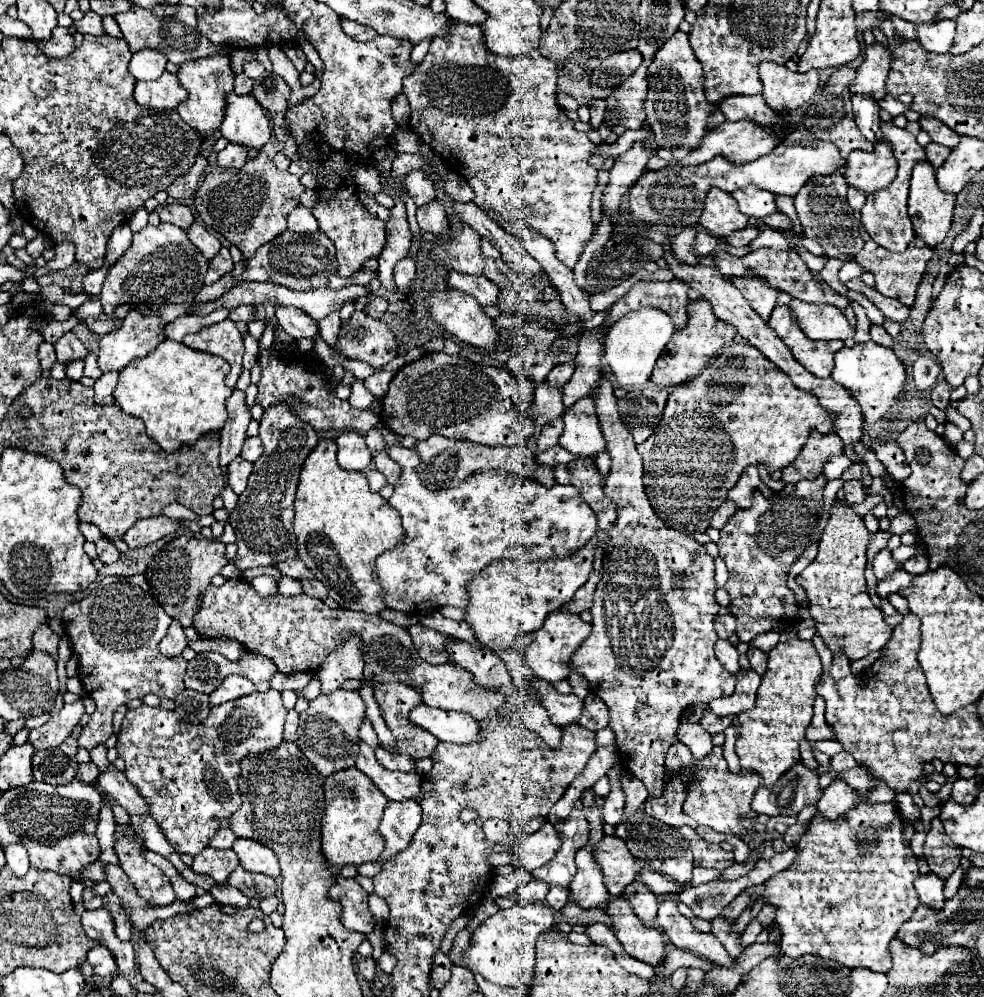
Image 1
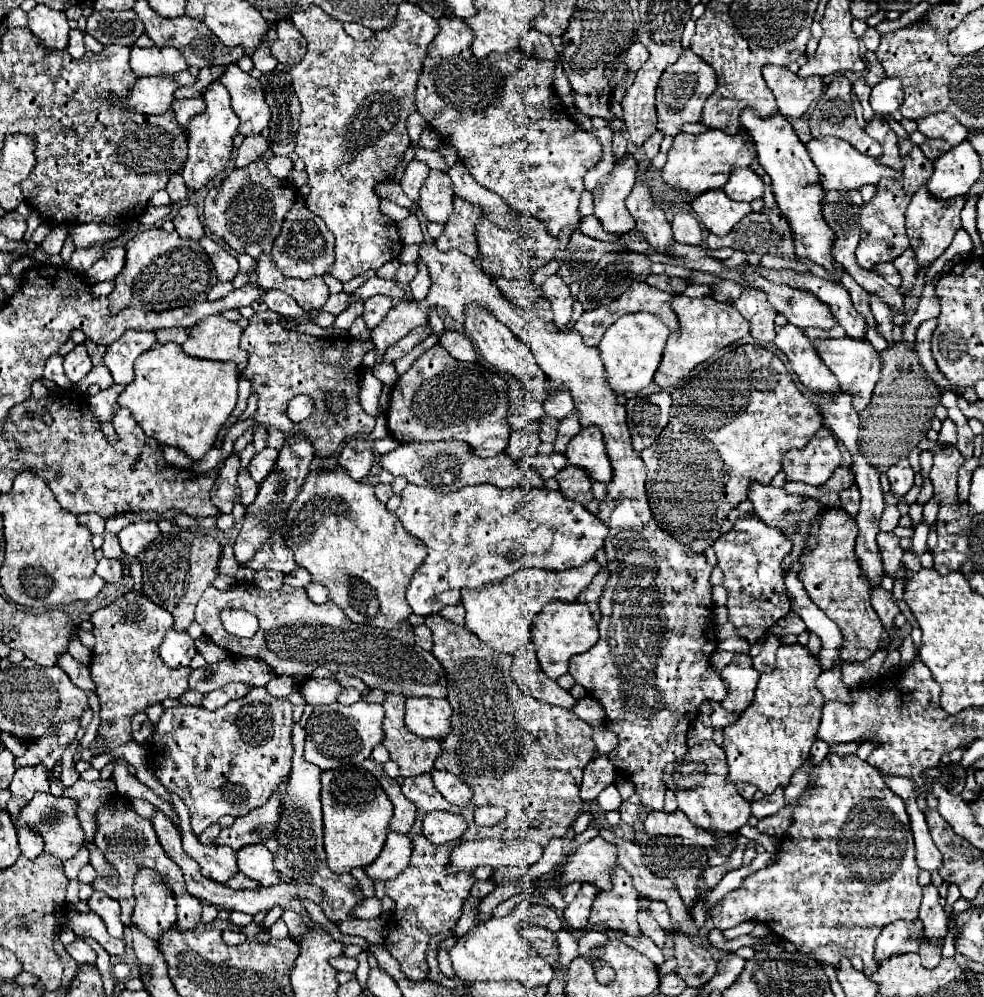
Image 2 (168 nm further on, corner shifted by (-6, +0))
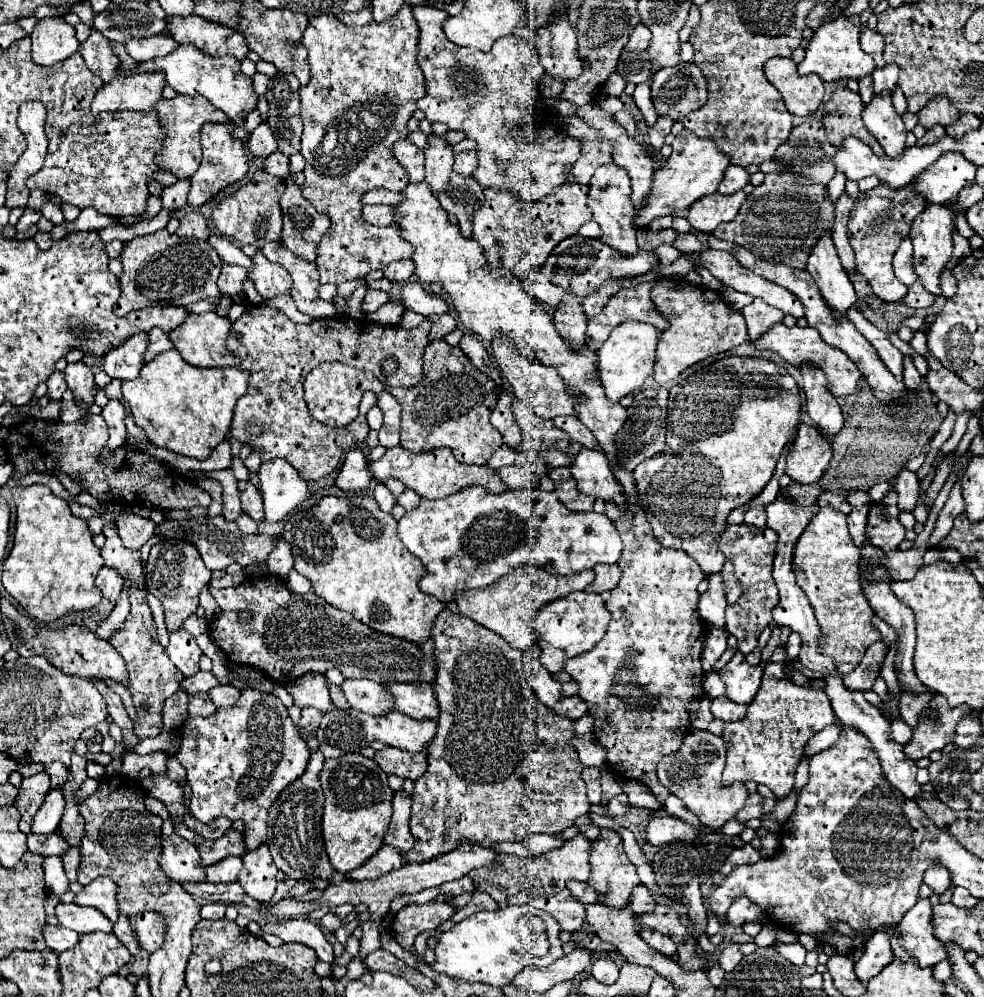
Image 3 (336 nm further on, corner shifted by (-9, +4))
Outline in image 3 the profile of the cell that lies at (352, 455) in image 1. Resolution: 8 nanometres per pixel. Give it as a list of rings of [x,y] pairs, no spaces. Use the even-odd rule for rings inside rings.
[[[355,446],[347,452],[343,468],[335,480],[341,490],[365,490],[371,482],[369,460],[361,446]]]

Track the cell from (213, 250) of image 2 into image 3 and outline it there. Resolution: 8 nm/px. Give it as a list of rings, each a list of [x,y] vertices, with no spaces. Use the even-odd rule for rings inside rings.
[[[223,264],[223,270],[221,270],[221,276],[217,280],[219,284],[219,290],[229,294],[229,296],[235,296],[237,292],[243,290],[243,280],[247,276],[247,270],[243,266],[237,266],[237,264]]]

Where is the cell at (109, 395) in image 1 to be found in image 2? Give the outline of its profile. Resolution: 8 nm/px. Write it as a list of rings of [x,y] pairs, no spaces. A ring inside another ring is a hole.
[[[114,384],[112,388],[100,390],[96,396],[90,396],[90,398],[88,398],[88,404],[90,404],[92,412],[94,412],[94,418],[98,420],[100,429],[112,444],[116,443],[118,440],[112,425],[112,418],[114,418],[116,410],[120,408],[118,402],[116,402],[116,398],[118,398],[118,394],[120,394],[122,390],[124,390],[124,386]]]

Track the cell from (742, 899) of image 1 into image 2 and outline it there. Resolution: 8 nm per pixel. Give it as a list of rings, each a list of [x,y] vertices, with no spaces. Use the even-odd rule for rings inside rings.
[[[828,752],[826,758],[816,768],[812,768],[808,786],[810,788],[802,794],[802,798],[798,800],[798,806],[794,806],[794,810],[792,810],[792,824],[790,824],[788,832],[784,834],[784,838],[780,842],[776,860],[770,866],[766,866],[766,868],[746,876],[738,890],[728,892],[722,900],[718,900],[712,906],[712,910],[710,910],[710,918],[712,918],[712,922],[714,922],[714,926],[718,930],[726,930],[726,928],[738,926],[738,924],[742,924],[746,920],[764,922],[776,936],[790,940],[800,952],[814,954],[820,962],[828,962],[832,966],[838,966],[838,962],[842,958],[860,956],[864,960],[864,972],[870,976],[870,974],[874,974],[878,970],[878,964],[874,962],[874,942],[876,942],[880,930],[886,924],[896,922],[896,920],[916,920],[918,918],[918,904],[902,904],[902,896],[904,898],[918,898],[918,880],[916,880],[918,878],[918,866],[914,862],[914,840],[912,840],[910,820],[908,820],[906,810],[904,810],[904,802],[890,788],[886,788],[886,784],[882,782],[880,772],[874,766],[870,766],[868,762],[860,760],[856,754],[834,754],[834,752]]]

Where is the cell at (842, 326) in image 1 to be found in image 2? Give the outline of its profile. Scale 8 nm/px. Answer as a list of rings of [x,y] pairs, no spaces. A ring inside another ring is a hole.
[[[738,266],[738,268],[742,276],[746,276],[746,284],[742,284],[742,288],[764,290],[774,310],[786,316],[790,324],[798,328],[814,326],[822,330],[830,330],[838,324],[830,308],[824,302],[820,302],[814,294],[804,292],[804,290],[794,290],[786,284],[774,284],[766,280],[764,276],[758,276],[750,266]]]

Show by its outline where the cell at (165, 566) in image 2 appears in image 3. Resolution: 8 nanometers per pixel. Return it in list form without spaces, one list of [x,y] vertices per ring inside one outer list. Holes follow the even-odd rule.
[[[167,538],[151,548],[145,568],[145,582],[147,590],[157,596],[165,608],[165,626],[169,632],[179,630],[183,622],[195,614],[199,606],[199,592],[209,584],[209,580],[211,572],[205,568],[201,554],[191,542],[183,538]]]

